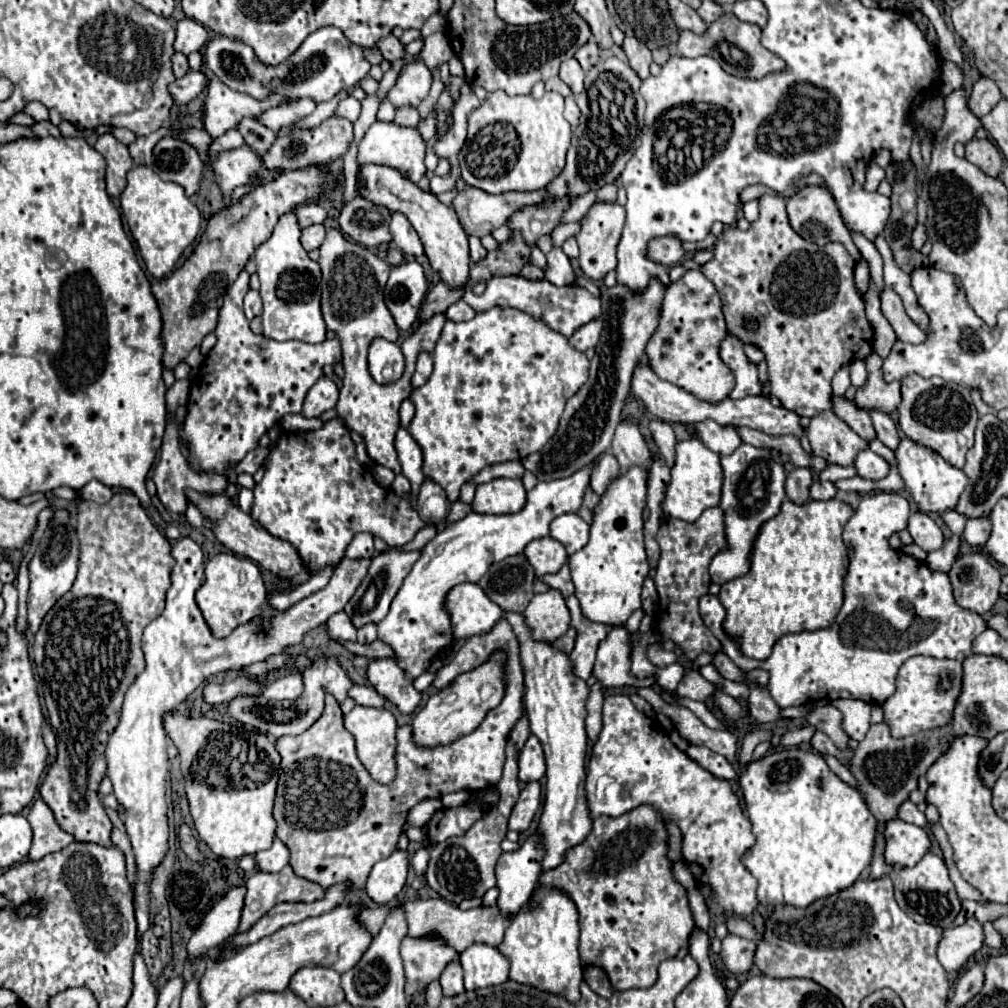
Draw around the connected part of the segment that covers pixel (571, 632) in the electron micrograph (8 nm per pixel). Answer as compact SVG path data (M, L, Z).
M569 628L569 630L567 630L567 634L565 634L565 636L561 636L561 638L557 638L553 644L555 644L555 648L565 650L565 652L569 654L569 652L573 650L573 646L575 646L575 636L577 636L575 628Z

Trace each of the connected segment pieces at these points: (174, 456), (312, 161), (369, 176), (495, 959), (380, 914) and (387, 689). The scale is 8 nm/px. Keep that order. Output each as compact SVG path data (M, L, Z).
M175 420L169 422L167 428L165 428L159 462L157 462L155 472L153 472L153 482L157 484L157 496L163 502L163 506L167 506L171 512L179 512L179 514L183 514L187 510L187 498L183 496L183 488L195 488L199 492L223 492L227 488L227 480L223 476L219 476L219 474L201 474L201 472L197 472L189 466L187 458L181 452L179 426L175 424Z
M327 118L313 130L295 130L291 136L277 138L273 148L263 154L267 160L267 168L283 168L283 170L299 170L307 166L327 166L337 158L343 158L353 142L353 124L343 118Z
M371 164L371 168L363 168L363 176L357 182L357 190L359 188L367 188L367 192L363 192L363 198L371 200L373 204L389 208L391 212L403 212L409 218L409 222L417 230L417 234L423 242L425 254L427 254L431 266L435 268L435 272L439 274L441 282L445 282L451 288L461 288L467 284L469 266L471 266L469 242L467 242L467 234L463 232L463 226L459 224L455 210L451 206L441 204L435 194L419 190L417 184L411 184L411 180L407 180L401 172L395 172L395 168L379 168L373 164Z
M473 944L461 956L459 962L463 966L463 982L465 990L477 990L487 986L503 984L509 976L507 958L489 944Z
M375 906L375 908L363 908L359 914L357 914L357 922L371 934L371 936L377 936L387 914L391 912L391 906Z
M391 658L373 660L367 668L367 678L373 688L403 714L411 714L421 702L421 692L415 690L413 680L405 678L405 672Z

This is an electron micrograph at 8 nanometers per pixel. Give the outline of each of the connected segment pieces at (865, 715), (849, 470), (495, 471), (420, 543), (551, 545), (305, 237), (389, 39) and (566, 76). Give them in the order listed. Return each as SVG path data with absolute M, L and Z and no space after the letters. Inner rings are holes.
M837 700L833 704L843 712L843 730L853 740L863 740L869 730L871 706L861 700Z
M836 464L829 465L822 473L819 475L819 479L824 481L836 482L840 479L853 478L857 472L853 466L839 466Z
M519 460L515 462L503 462L503 464L493 464L491 468L483 468L483 472L479 472L479 476L473 478L475 484L485 484L487 480L493 480L493 478L499 478L499 476L523 476L525 468Z
M427 525L421 528L419 532L417 532L417 536L409 542L409 544L405 544L403 546L403 550L421 550L429 540L433 540L437 534L437 530L433 525Z
M545 536L543 540L533 540L531 544L527 544L523 554L533 566L537 578L545 574L555 574L561 570L561 566L567 564L567 552L563 544L559 544L551 536Z
M311 226L311 228L305 228L303 234L301 234L301 244L307 252L319 248L325 240L325 228L323 226Z
M389 34L389 36L385 36L385 38L381 38L377 44L377 50L383 54L383 58L387 58L387 60L397 60L397 58L401 58L403 56L403 44L393 36L393 34Z
M569 58L561 64L561 70L559 70L559 78L573 90L573 94L579 94L583 92L583 80L585 80L585 72L583 68L579 66L579 62L575 58Z

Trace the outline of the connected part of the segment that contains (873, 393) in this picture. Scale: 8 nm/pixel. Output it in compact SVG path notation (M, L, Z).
M871 352L867 358L863 358L863 362L867 366L869 378L867 384L859 388L853 398L855 406L863 410L879 410L885 414L895 412L901 402L901 384L899 382L883 384L883 376L881 376L883 358L877 352Z

